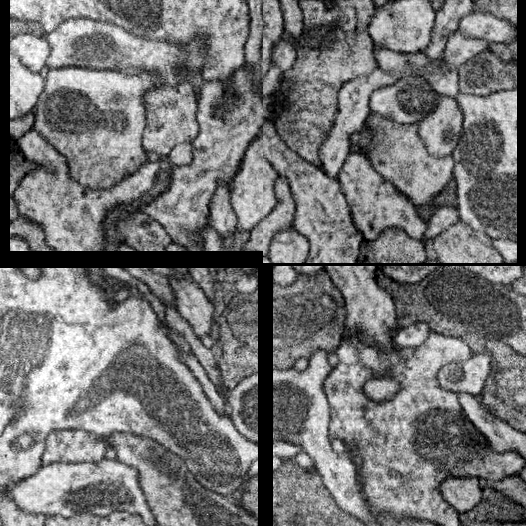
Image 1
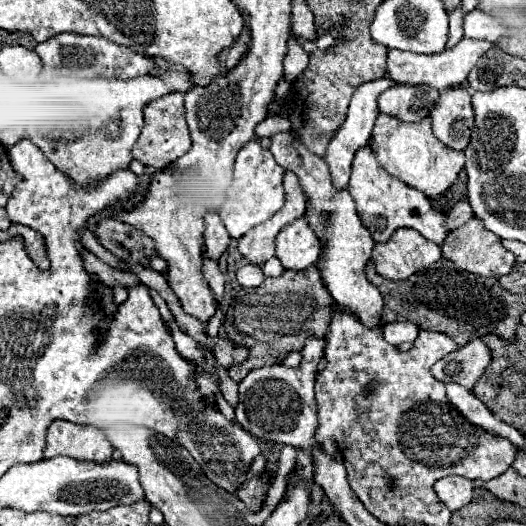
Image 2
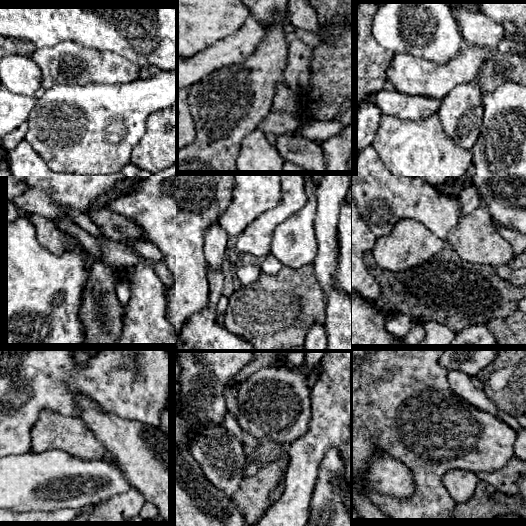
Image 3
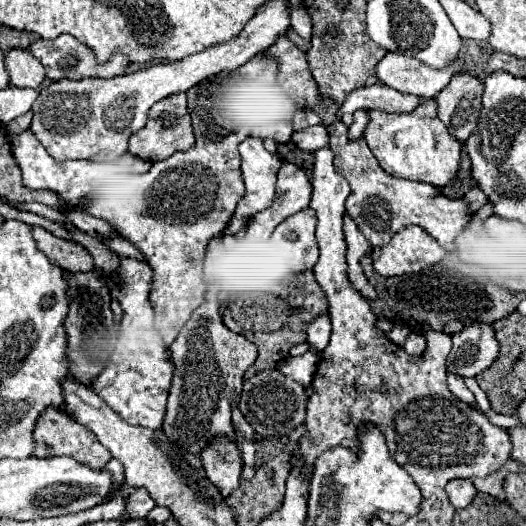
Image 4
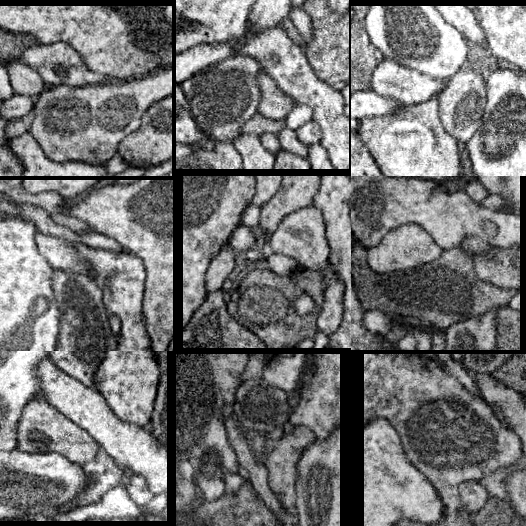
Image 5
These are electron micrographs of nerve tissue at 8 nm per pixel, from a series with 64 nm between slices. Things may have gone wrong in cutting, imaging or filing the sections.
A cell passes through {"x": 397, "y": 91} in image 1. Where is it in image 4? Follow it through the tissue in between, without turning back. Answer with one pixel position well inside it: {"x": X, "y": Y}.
{"x": 380, "y": 97}

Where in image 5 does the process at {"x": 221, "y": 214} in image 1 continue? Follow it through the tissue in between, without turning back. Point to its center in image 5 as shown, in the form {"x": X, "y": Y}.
{"x": 223, "y": 265}

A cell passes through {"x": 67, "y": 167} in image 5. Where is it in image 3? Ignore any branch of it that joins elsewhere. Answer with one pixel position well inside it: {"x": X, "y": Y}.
{"x": 56, "y": 184}

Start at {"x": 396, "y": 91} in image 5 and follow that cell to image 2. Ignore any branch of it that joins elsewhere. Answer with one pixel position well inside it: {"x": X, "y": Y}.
{"x": 442, "y": 71}

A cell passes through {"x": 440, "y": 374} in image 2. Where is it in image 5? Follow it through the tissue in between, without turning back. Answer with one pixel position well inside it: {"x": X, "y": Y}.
{"x": 470, "y": 343}

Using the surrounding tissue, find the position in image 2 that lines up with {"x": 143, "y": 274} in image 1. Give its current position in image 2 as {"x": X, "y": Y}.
{"x": 148, "y": 269}

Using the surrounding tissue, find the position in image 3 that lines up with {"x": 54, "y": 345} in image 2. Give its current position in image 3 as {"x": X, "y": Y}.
{"x": 61, "y": 337}

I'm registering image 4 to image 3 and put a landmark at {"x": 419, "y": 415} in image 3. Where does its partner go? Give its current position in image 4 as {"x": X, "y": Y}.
{"x": 417, "y": 423}

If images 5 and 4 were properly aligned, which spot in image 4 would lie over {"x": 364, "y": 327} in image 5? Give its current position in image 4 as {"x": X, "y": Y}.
{"x": 370, "y": 328}

